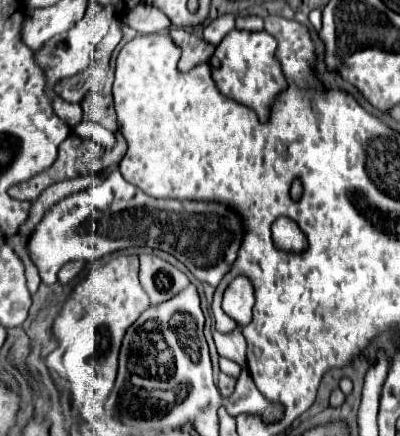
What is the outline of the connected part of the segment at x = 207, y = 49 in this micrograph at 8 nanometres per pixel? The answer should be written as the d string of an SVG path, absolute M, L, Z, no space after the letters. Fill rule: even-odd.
M171 29L171 39L183 49L181 61L179 61L179 71L191 71L195 65L209 61L209 53L213 55L215 47L207 43L205 39L185 31L185 29Z

